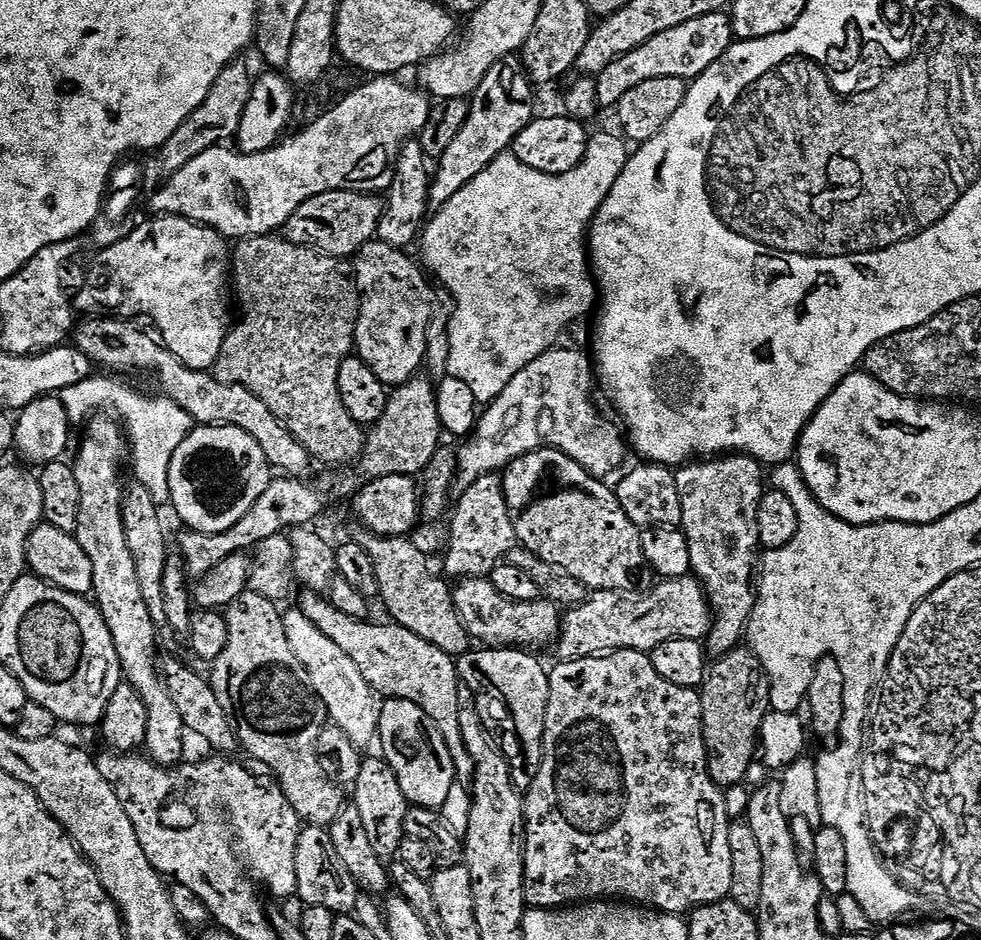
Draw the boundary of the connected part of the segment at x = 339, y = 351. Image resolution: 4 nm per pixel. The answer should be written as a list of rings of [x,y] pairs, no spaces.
[[[279,235],[270,236],[251,236],[245,240],[235,241],[234,247],[230,252],[230,276],[234,281],[234,296],[240,299],[240,312],[244,317],[241,318],[240,324],[231,325],[228,337],[222,342],[222,350],[216,359],[214,375],[218,382],[227,384],[237,384],[246,386],[266,406],[270,406],[270,414],[294,434],[298,443],[307,450],[309,457],[313,461],[321,460],[324,464],[348,464],[357,459],[360,453],[364,451],[366,443],[365,429],[350,414],[346,414],[346,406],[342,406],[342,394],[338,394],[338,370],[342,370],[342,362],[347,356],[353,355],[354,345],[356,342],[356,323],[360,317],[360,293],[356,290],[356,281],[353,279],[354,268],[347,259],[339,256],[327,256],[321,252],[316,252],[312,248],[303,248],[301,244],[291,244],[290,241],[281,238]]]

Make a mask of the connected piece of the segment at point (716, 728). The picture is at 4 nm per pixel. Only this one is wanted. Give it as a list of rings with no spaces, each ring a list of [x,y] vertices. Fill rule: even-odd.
[[[744,646],[723,653],[711,665],[699,689],[702,702],[704,741],[708,747],[708,773],[722,790],[743,784],[748,780],[752,759],[758,756],[760,727],[770,711],[768,704],[774,699],[772,681],[762,662]]]

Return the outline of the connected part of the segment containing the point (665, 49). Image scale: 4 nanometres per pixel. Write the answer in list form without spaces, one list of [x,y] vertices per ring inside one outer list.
[[[727,11],[706,14],[702,18],[694,18],[694,22],[682,22],[682,26],[662,30],[662,34],[654,34],[654,38],[638,46],[638,50],[630,50],[630,54],[614,58],[614,62],[610,62],[595,77],[599,107],[615,109],[622,94],[634,90],[634,86],[639,86],[642,82],[650,82],[650,78],[682,78],[691,82],[710,70],[710,66],[714,66],[714,62],[726,54],[733,42],[732,18]]]

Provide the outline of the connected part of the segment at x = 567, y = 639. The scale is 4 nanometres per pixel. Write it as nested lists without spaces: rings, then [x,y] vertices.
[[[691,574],[673,580],[661,579],[659,583],[641,600],[631,600],[631,595],[623,592],[593,591],[583,602],[569,607],[563,613],[560,638],[554,645],[559,659],[581,660],[623,648],[650,654],[662,642],[674,638],[703,641],[714,623],[704,585]]]

